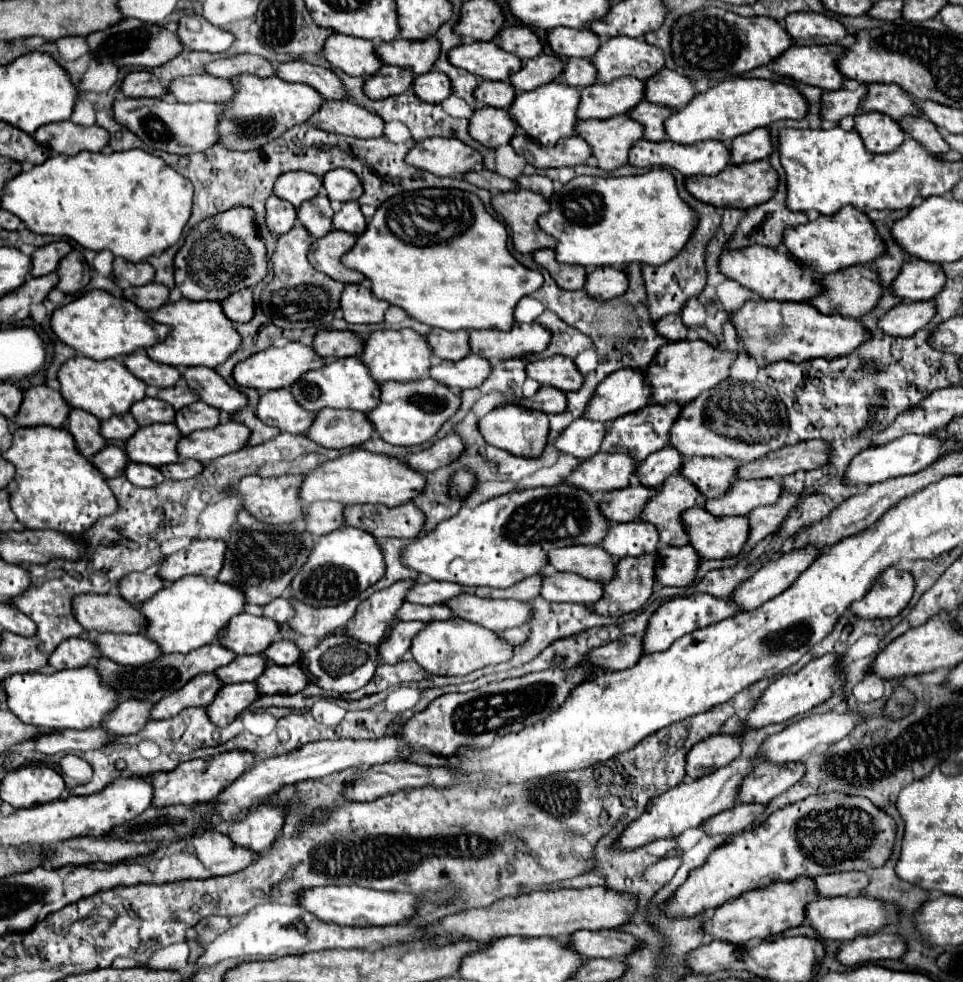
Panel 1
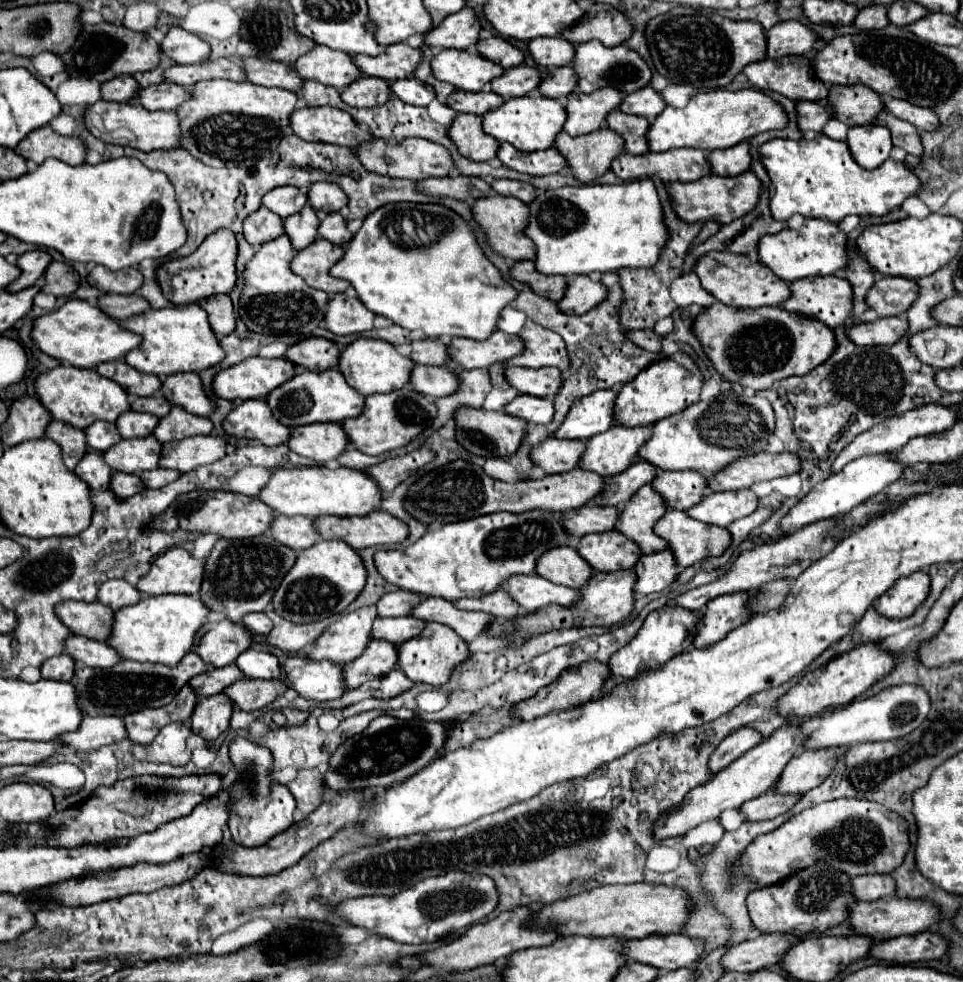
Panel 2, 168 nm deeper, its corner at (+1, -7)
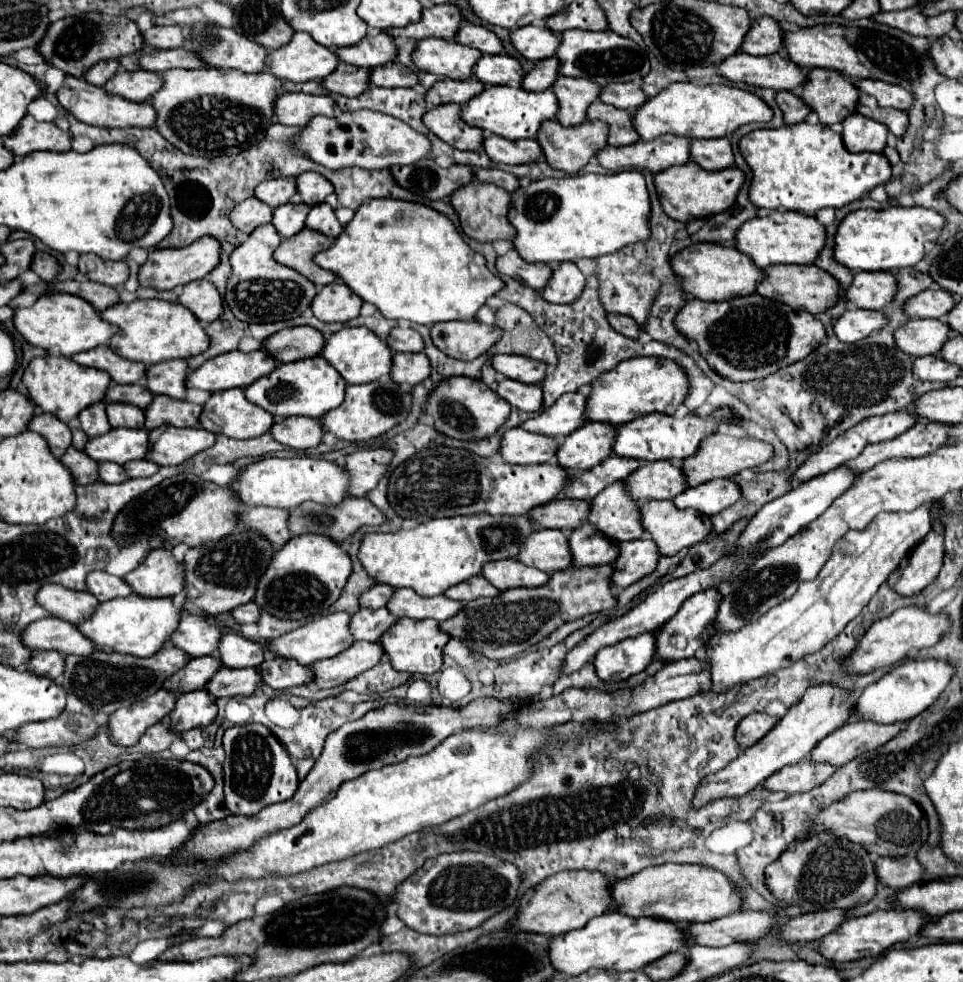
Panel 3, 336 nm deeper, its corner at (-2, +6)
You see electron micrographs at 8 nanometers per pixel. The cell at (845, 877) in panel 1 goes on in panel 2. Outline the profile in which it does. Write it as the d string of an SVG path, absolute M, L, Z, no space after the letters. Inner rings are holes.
M861 875L853 877L855 897L859 901L877 901L895 895L895 881L891 875Z

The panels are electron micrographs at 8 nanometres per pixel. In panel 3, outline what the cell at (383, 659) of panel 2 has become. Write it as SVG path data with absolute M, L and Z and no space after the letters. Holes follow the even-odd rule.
M354 642L348 650L334 658L326 658L314 662L312 668L316 672L318 688L334 688L352 678L360 672L374 668L384 656L384 648L380 642Z

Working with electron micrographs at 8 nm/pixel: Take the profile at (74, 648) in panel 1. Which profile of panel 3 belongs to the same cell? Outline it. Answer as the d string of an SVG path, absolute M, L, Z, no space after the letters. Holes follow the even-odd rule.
M44 650L44 652L36 652L30 658L30 670L34 674L40 676L48 676L48 678L58 678L64 674L64 654L56 652L56 650Z

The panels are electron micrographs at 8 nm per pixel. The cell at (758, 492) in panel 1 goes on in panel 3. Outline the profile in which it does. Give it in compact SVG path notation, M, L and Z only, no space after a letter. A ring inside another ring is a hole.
M720 478L684 490L684 494L674 498L674 504L678 508L694 508L700 514L714 516L724 508L736 504L740 498L742 498L740 484L734 480Z

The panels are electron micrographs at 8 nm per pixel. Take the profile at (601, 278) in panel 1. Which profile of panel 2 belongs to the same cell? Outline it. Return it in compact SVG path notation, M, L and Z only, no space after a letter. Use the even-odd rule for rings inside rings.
M573 275L567 279L565 295L557 303L557 307L567 315L583 315L603 297L605 297L605 287L601 283L593 283L587 275Z

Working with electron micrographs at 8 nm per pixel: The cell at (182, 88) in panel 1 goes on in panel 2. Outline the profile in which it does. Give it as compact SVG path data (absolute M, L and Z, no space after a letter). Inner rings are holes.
M159 83L139 89L137 97L133 97L133 103L145 107L147 111L173 111L185 99L189 99L187 89L177 87L175 83Z

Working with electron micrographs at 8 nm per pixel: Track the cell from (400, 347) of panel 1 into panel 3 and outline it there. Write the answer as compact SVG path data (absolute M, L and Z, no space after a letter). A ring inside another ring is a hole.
M342 328L330 340L326 340L322 356L342 374L346 384L374 382L376 378L388 376L390 368L392 368L392 350L390 350L390 346L386 346L384 340L380 340L368 328Z

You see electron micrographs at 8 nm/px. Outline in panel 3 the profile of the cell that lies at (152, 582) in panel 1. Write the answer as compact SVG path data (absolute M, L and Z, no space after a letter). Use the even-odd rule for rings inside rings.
M96 570L88 574L88 592L92 592L100 602L118 598L118 596L128 596L132 588L118 576L112 576L104 570Z

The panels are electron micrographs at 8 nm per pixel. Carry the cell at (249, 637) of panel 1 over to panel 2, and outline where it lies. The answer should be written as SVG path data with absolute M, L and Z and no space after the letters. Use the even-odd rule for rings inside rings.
M227 619L203 625L199 629L199 641L195 639L193 651L211 667L225 667L251 647L251 633L243 625Z

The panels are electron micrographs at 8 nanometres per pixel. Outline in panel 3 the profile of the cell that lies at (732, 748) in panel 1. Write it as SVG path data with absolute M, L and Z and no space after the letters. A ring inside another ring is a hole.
M762 712L742 718L740 724L736 726L736 742L738 742L740 750L746 750L748 746L756 744L766 732L770 732L774 728L776 722L778 722L778 718L766 716Z

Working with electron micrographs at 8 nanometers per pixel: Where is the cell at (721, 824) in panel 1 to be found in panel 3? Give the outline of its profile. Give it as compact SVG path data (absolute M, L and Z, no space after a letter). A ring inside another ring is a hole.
M804 760L804 764L792 764L792 766L778 770L776 774L772 774L770 778L766 778L762 782L762 788L770 790L770 792L802 794L802 792L808 792L808 790L820 786L834 770L836 770L836 766L812 764L812 762Z

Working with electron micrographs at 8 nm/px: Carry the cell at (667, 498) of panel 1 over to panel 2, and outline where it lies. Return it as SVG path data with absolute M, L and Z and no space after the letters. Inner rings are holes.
M643 485L639 491L633 493L629 503L619 511L615 531L625 535L627 539L635 541L641 553L657 553L665 549L665 541L653 535L653 523L665 515L667 507L663 499L651 489L651 485Z

